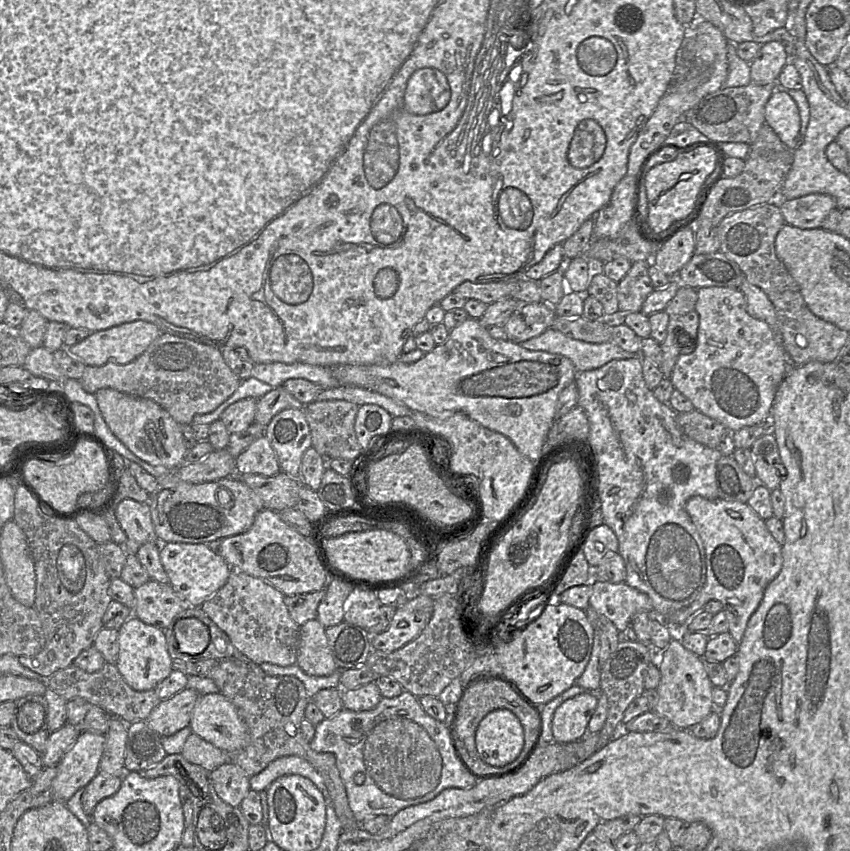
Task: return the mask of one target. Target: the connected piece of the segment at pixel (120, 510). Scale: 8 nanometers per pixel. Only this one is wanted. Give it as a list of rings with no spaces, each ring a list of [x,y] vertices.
[[[123,499],[116,507],[115,516],[127,535],[124,549],[127,554],[136,555],[146,543],[158,543],[148,503]]]

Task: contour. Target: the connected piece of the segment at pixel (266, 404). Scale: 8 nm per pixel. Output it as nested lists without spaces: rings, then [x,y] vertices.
[[[283,386],[275,387],[257,400],[255,423],[267,426],[275,415],[285,409],[303,409],[303,405]]]

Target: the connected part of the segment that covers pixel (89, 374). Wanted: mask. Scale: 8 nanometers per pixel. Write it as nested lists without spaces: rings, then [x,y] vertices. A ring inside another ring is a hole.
[[[161,333],[134,361],[124,365],[86,366],[78,381],[91,394],[102,388],[111,388],[153,400],[179,425],[191,425],[195,415],[209,413],[226,401],[242,380],[228,367],[218,348],[171,333]]]

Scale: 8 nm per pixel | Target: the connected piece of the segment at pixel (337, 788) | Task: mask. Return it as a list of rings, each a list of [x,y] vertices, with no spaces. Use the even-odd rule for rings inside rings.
[[[187,606],[164,629],[164,634],[173,668],[187,676],[201,676],[212,679],[219,692],[234,704],[250,734],[248,746],[237,752],[228,753],[192,732],[186,739],[181,752],[187,761],[200,765],[208,771],[213,771],[223,764],[231,763],[239,766],[249,777],[252,777],[280,757],[298,756],[309,762],[323,778],[330,801],[341,822],[342,831],[351,831],[360,827],[349,806],[346,789],[336,766],[335,755],[314,751],[303,736],[301,722],[305,719],[305,708],[312,699],[308,696],[304,684],[298,678],[290,675],[272,676],[266,674],[258,664],[235,648],[227,634],[200,607]],[[190,617],[198,618],[208,626],[210,631],[209,644],[198,655],[181,653],[175,639],[174,625],[176,622],[181,618]]]

